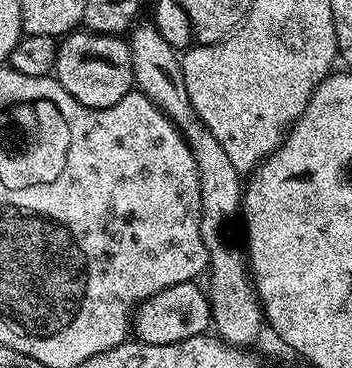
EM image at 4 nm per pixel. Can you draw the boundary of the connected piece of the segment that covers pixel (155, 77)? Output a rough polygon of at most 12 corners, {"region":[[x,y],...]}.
{"region":[[152,22],[129,33],[137,91],[190,144],[210,255],[210,319],[249,349],[262,300],[241,243],[243,173],[190,104],[179,53]]}

